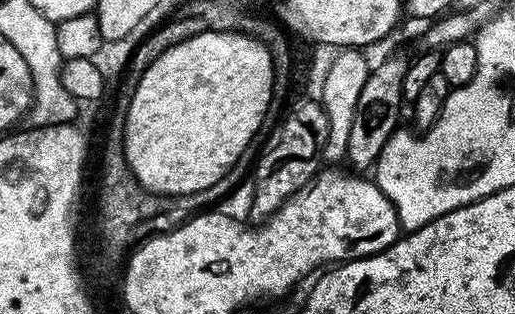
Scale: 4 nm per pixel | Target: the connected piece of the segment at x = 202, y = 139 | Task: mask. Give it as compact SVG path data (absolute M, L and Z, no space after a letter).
M221 28L209 29L207 33L201 33L195 37L189 37L184 43L176 43L164 55L160 55L144 71L136 91L132 95L132 103L126 112L126 139L124 142L124 152L126 161L130 169L134 172L134 177L139 186L147 193L161 195L164 197L183 197L192 195L196 191L204 191L208 187L215 185L218 180L228 172L240 159L240 155L245 149L251 148L252 142L258 137L258 129L262 122L266 120L266 112L272 99L274 90L274 60L264 42L259 41L253 35L247 35L242 31L223 31Z

